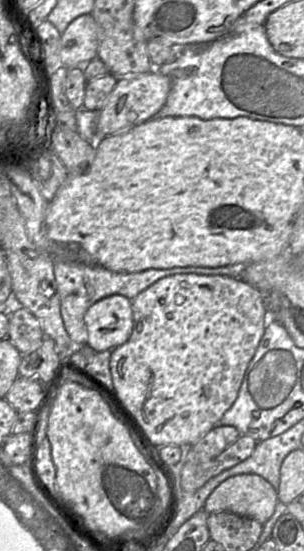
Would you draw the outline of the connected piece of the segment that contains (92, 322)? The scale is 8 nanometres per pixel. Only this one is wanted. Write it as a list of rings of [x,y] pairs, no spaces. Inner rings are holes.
[[[114,294],[94,303],[84,316],[88,345],[96,351],[113,350],[123,345],[134,327],[132,300]]]

